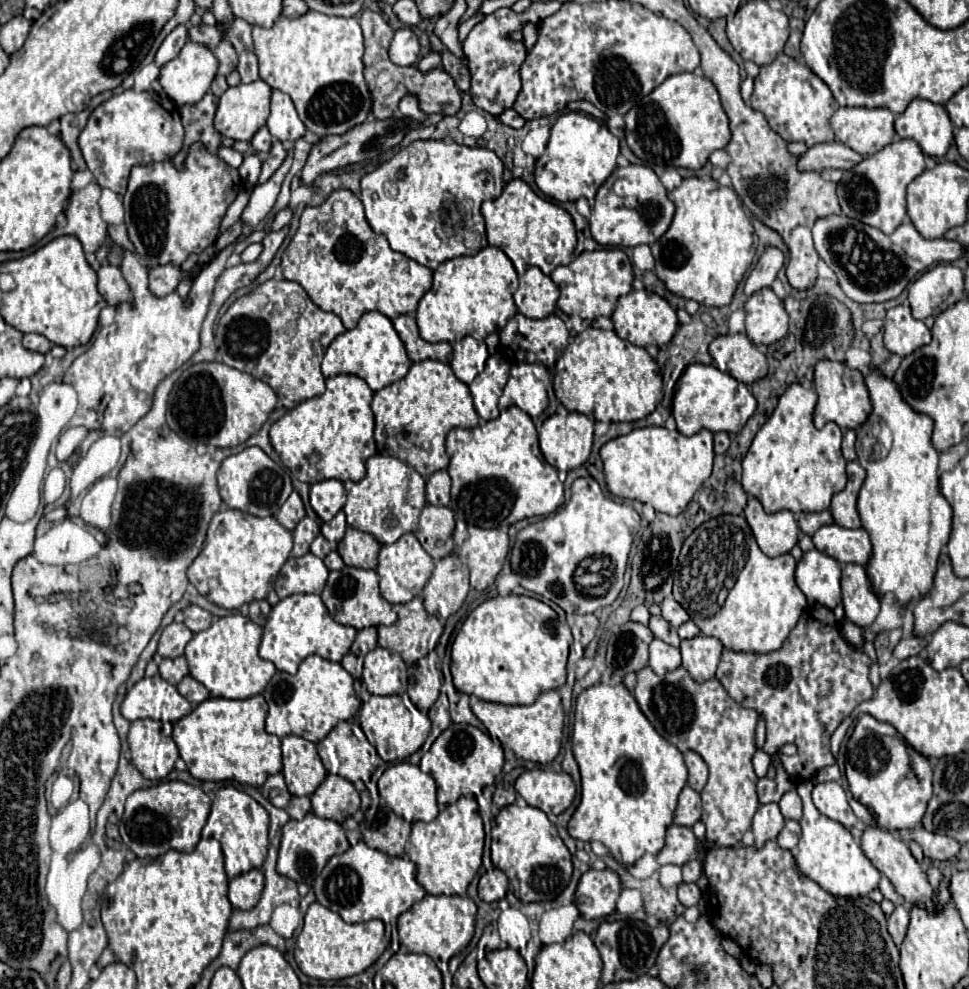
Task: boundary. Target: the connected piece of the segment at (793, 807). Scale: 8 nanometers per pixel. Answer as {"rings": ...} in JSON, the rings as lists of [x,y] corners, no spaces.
{"rings":[[[796,789],[786,791],[782,795],[782,799],[778,801],[778,805],[780,805],[780,811],[782,811],[784,819],[800,819],[802,817],[802,799],[796,793]]]}

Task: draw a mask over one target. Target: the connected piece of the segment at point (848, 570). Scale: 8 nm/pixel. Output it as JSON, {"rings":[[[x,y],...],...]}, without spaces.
{"rings":[[[862,565],[842,567],[842,603],[846,617],[866,629],[874,623],[880,611],[880,597],[874,593],[872,581]]]}

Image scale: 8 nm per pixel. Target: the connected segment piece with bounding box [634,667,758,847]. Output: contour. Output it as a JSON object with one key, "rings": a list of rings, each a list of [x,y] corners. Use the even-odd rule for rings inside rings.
{"rings":[[[644,667],[638,673],[634,699],[652,727],[666,741],[676,745],[682,753],[696,751],[706,761],[710,769],[708,783],[702,789],[702,823],[706,825],[706,839],[714,841],[718,847],[738,845],[744,831],[750,829],[758,809],[758,777],[752,769],[758,713],[736,703],[718,679],[696,683],[684,667],[662,677],[650,667]]]}

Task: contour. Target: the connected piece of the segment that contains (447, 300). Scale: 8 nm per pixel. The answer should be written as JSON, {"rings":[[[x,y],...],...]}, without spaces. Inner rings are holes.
{"rings":[[[484,247],[480,253],[472,257],[456,257],[450,261],[444,261],[436,271],[434,271],[434,281],[432,287],[426,291],[426,295],[418,303],[416,311],[416,323],[420,329],[420,337],[428,343],[456,343],[462,337],[470,335],[476,341],[484,341],[490,333],[502,331],[506,321],[516,315],[516,305],[514,305],[514,291],[518,289],[518,275],[512,265],[512,261],[506,257],[506,253],[498,247]]]}

